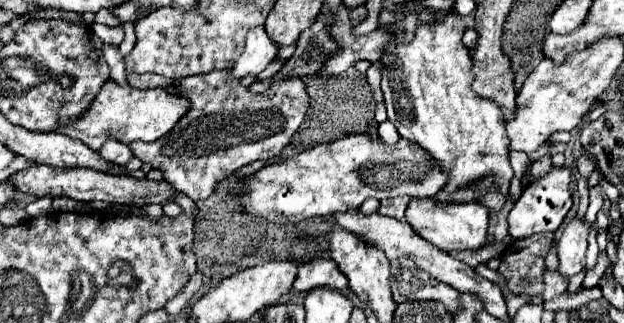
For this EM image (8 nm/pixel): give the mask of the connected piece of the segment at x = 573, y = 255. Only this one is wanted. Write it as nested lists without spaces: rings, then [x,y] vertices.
[[[574,218],[562,238],[558,240],[558,258],[560,266],[558,272],[566,278],[578,274],[584,270],[584,258],[586,258],[586,238],[588,238],[588,224]]]

